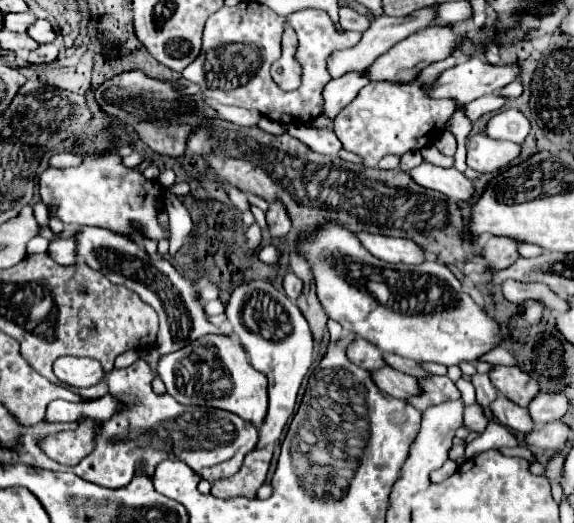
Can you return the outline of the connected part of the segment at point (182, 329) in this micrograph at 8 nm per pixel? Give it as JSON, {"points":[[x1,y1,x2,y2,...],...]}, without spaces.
{"points":[[81,227,77,235,79,243,79,259,83,259,89,267,101,271,111,283,123,285,135,291,143,303,151,305,159,315,159,333,157,333,157,349,159,353,171,353,209,333,221,333,219,327,209,323,203,303,193,287,193,281,183,277,169,259,155,253,149,255,127,235,113,233,101,227]]}

